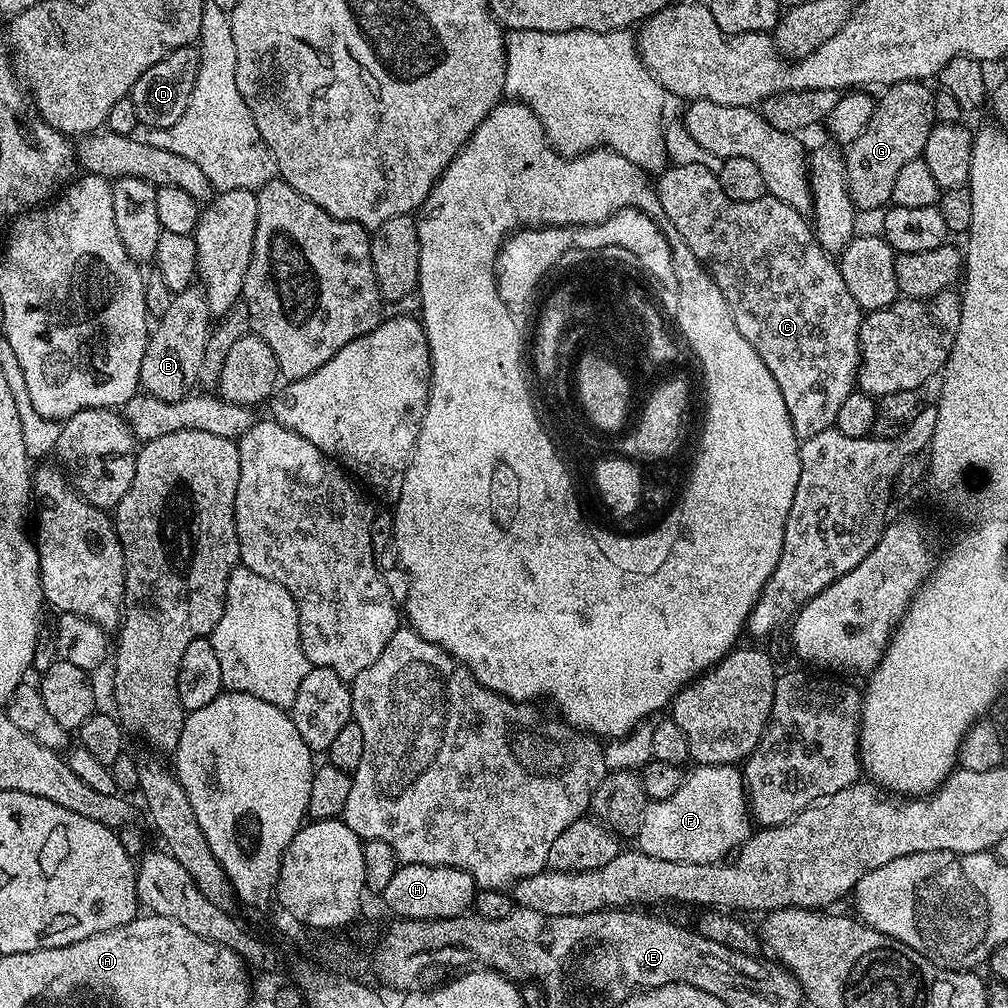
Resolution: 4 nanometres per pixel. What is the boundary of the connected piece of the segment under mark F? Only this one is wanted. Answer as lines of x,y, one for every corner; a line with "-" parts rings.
702,764
693,769
674,795
646,806
638,837
644,856
670,862
719,864
752,835
754,821
741,769
731,764

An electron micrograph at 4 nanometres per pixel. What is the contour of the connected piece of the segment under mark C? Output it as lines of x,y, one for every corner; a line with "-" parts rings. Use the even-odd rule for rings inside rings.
676,164
673,168
668,166
659,173
659,176
660,181
657,179
654,187
664,211
663,219
674,222
674,230
678,230
678,234
682,234
682,242
686,242
686,246
690,246
694,258
698,258
698,262
708,271
708,275
712,277
718,290
722,290
722,298
726,298
726,306
730,306
734,326
738,326
742,338
746,338
746,342
750,342
750,346
754,346
758,358
762,358
762,362
766,362
766,370
770,370
770,374
774,374
774,382
778,382
778,390
782,390
782,402
786,402
786,410
790,414
790,422
794,426
796,437
801,441
806,441
814,438
814,434
822,434
822,430
833,427
842,402
846,402
846,398
858,384
856,372
860,368
862,310
858,306
858,302
854,302
850,290
846,290
846,282
842,282
839,263
817,242
813,225
809,221
807,224
804,221
807,219
790,206
786,206
786,202
778,202
778,198
770,195
758,198
754,202
734,202
730,198
726,198
720,185
719,175
713,169
711,172
704,164

